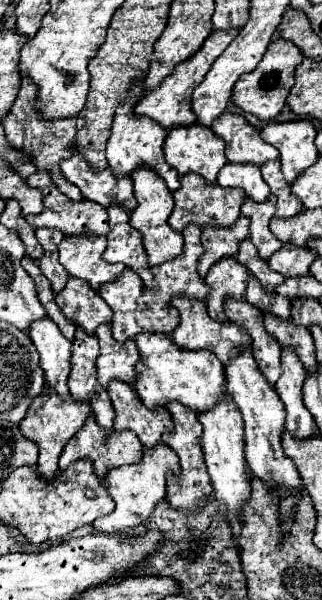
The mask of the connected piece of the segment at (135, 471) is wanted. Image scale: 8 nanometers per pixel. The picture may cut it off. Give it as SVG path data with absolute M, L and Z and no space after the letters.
M158 443L154 449L144 449L144 457L140 465L124 465L112 469L112 473L106 475L106 489L110 497L116 503L116 509L112 515L96 519L92 527L100 533L120 533L120 531L132 531L138 525L144 525L150 521L150 515L154 513L156 505L166 499L166 487L168 487L168 473L172 473L176 479L180 477L180 463L178 455L164 443Z

